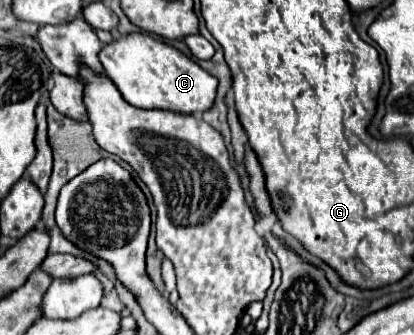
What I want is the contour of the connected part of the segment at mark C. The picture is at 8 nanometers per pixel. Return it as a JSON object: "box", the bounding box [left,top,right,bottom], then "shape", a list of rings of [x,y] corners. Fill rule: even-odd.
{"box":[101,32,217,114],"shape":[[[131,32],[125,36],[113,38],[113,42],[105,44],[101,50],[101,64],[105,66],[105,74],[113,80],[113,84],[119,88],[121,96],[137,108],[161,108],[161,110],[173,110],[181,114],[195,114],[205,112],[213,106],[215,90],[217,90],[217,78],[213,78],[209,72],[205,72],[195,60],[187,58],[183,52],[173,48],[171,44],[165,44],[163,40],[153,38],[151,34],[143,32]]]}

